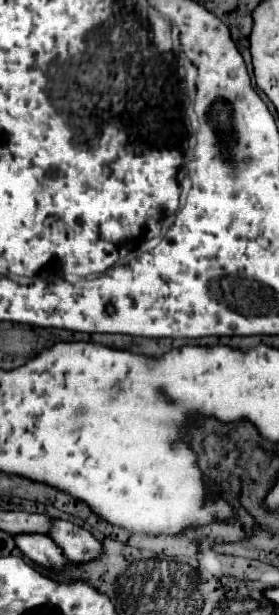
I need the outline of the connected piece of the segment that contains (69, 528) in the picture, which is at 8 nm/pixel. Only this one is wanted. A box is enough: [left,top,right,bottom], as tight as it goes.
[49,520,103,562]

